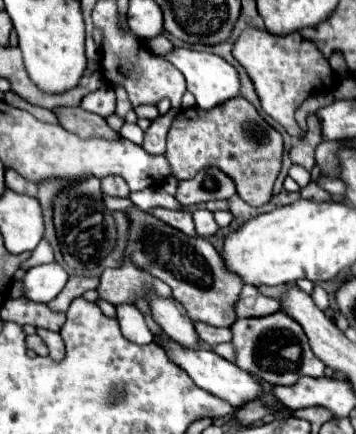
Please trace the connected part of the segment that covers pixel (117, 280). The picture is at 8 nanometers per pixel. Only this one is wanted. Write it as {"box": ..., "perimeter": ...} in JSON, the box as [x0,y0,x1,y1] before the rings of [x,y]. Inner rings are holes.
{"box":[97,256,169,304],"perimeter":[[[125,256],[125,262],[121,268],[115,270],[105,270],[101,276],[101,284],[97,288],[99,296],[111,304],[123,304],[123,302],[131,302],[133,298],[145,298],[143,286],[151,284],[153,292],[157,292],[157,296],[169,298],[169,286],[165,282],[161,282],[159,278],[151,276],[149,272],[137,268],[137,264]]]}

